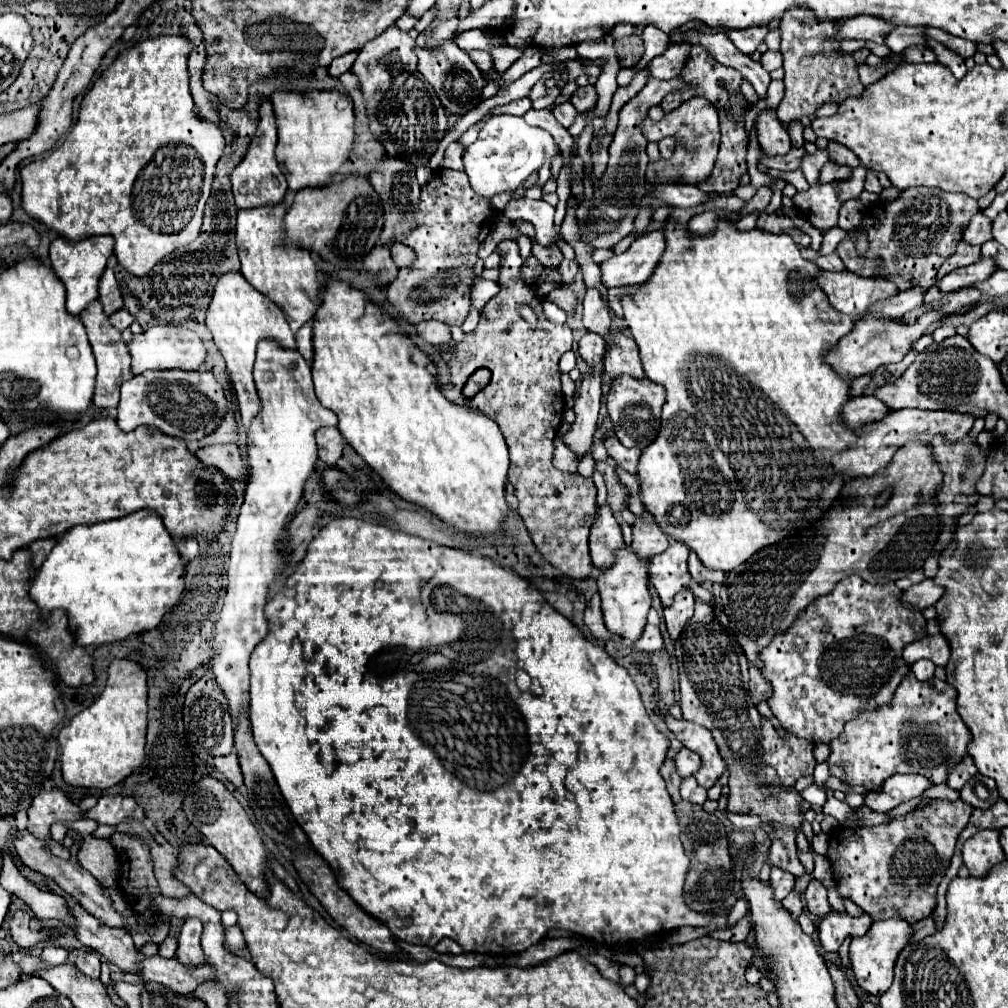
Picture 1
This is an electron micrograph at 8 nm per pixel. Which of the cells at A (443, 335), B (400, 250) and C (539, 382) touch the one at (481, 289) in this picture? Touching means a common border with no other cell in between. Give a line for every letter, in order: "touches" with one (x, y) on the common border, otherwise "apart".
A: apart
B: apart
C: touches (493, 297)

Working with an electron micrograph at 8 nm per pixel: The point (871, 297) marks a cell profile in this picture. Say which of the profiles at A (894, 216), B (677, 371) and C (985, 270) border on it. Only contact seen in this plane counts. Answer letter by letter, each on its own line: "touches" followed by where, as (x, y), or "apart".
A: touches (860, 274)
B: touches (829, 301)
C: apart

